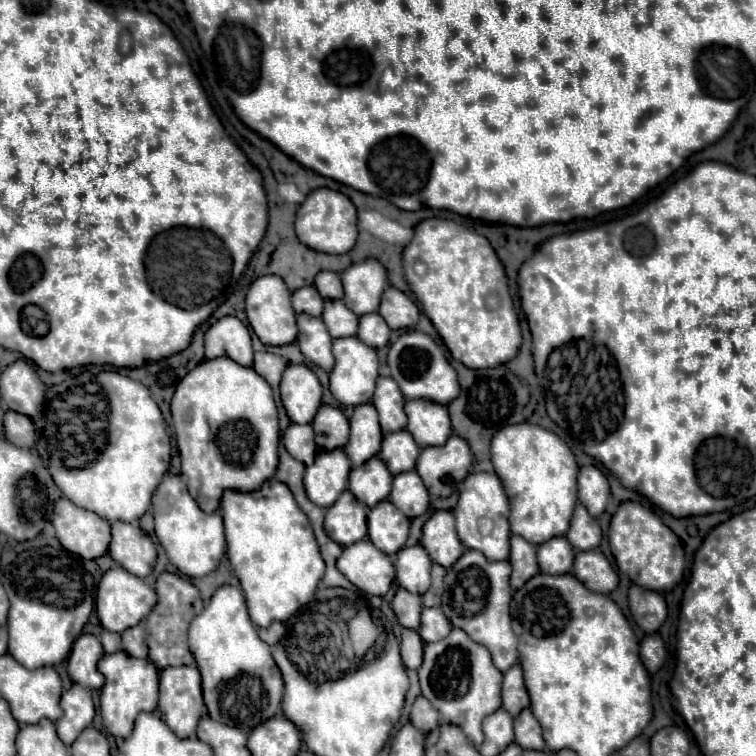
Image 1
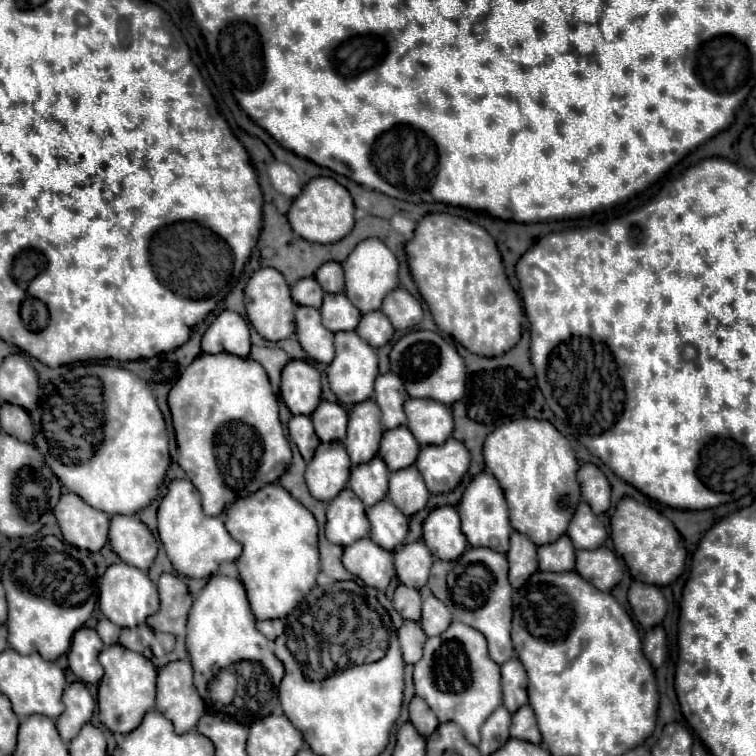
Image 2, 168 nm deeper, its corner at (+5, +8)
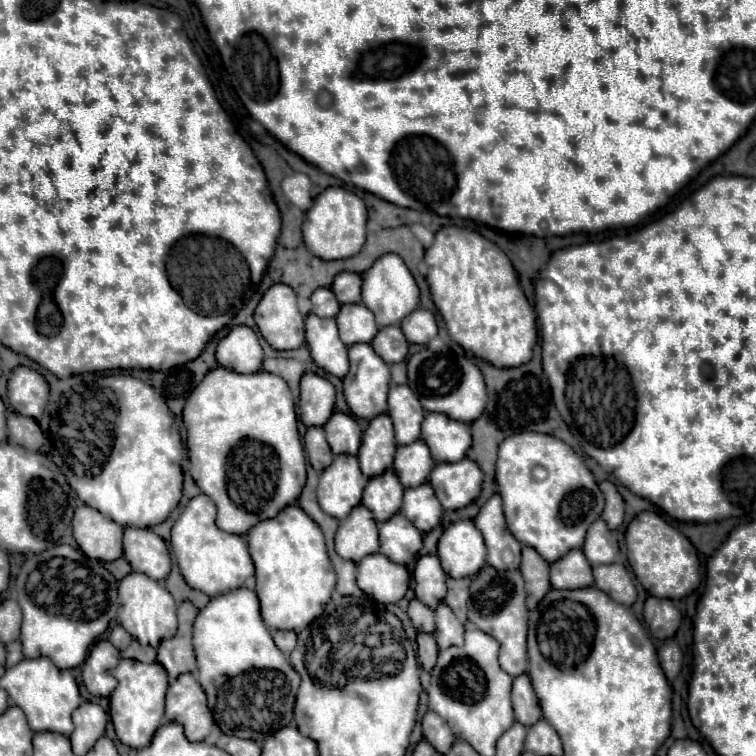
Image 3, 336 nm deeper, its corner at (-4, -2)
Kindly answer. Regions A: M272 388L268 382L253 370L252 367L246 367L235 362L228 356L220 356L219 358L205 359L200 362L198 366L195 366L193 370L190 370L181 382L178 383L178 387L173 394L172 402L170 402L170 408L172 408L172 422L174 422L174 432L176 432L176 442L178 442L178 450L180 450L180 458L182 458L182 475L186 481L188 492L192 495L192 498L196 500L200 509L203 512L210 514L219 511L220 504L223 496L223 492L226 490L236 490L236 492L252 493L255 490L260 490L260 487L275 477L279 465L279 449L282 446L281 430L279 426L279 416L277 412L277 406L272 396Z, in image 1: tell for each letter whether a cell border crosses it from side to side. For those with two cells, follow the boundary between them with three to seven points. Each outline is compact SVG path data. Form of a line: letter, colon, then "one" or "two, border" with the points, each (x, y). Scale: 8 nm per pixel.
A: one

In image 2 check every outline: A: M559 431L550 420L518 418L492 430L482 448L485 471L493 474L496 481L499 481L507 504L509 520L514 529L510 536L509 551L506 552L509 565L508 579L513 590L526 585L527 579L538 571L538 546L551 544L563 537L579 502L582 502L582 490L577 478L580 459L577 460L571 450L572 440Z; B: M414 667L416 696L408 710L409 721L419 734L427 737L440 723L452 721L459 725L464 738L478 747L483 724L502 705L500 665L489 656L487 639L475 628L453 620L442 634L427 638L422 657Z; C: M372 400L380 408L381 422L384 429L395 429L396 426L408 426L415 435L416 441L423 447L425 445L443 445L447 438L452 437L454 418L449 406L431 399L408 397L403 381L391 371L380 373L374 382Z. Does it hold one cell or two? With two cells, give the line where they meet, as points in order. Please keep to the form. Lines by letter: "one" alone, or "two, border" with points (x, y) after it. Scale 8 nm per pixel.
A: two, border (514, 531), (524, 533), (537, 547)
B: two, border (416, 696), (418, 695), (430, 707), (440, 722)
C: two, border (408, 397), (402, 404), (407, 421), (406, 425)

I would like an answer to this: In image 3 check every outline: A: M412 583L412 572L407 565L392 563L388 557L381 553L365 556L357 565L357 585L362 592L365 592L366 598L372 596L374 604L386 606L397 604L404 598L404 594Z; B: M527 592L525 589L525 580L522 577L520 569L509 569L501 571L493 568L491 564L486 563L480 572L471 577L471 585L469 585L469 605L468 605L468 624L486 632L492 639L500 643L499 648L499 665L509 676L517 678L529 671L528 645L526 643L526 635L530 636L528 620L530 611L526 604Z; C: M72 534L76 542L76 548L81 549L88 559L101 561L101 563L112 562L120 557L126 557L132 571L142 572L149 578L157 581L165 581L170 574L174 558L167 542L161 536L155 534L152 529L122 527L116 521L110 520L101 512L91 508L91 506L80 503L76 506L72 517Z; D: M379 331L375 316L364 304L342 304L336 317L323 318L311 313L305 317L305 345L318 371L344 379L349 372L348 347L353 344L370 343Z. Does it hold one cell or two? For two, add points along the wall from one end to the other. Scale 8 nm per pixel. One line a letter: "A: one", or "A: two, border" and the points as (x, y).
A: one
B: one
C: two, border (125, 527), (122, 533), (123, 556)
D: two, border (335, 317), (339, 339), (347, 347)

